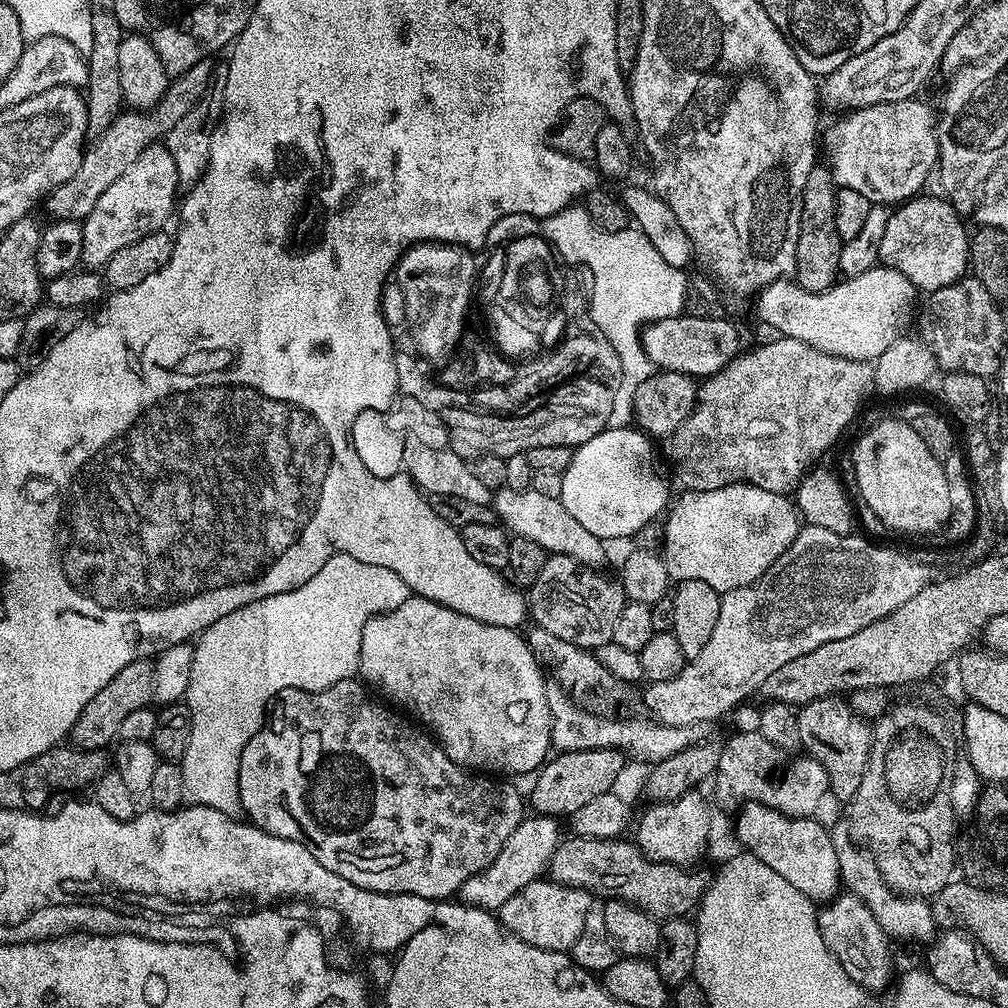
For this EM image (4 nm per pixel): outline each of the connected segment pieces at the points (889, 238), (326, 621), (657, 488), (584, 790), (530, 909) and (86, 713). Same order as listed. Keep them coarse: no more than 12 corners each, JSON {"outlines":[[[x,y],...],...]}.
{"outlines":[[[947,198],[889,215],[879,263],[930,293],[964,279],[970,232]],[[339,552],[194,644],[185,801],[239,817],[273,701],[360,671],[409,595]],[[607,427],[573,451],[558,498],[605,542],[672,495],[655,441]],[[618,748],[560,752],[539,769],[531,807],[571,817],[617,787]],[[530,882],[498,909],[532,946],[571,953],[594,903],[584,888]],[[151,659],[122,666],[86,702],[70,733],[107,749],[122,718],[153,703]]]}

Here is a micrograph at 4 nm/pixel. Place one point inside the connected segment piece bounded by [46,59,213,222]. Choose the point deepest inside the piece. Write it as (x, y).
(125, 136)

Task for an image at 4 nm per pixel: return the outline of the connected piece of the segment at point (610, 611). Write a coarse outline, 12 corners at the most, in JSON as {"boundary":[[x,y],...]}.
{"boundary":[[549,555],[531,619],[579,648],[612,642],[619,579]]}

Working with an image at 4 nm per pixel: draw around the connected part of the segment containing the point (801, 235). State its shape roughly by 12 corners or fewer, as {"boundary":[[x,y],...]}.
{"boundary":[[831,168],[802,190],[794,280],[809,292],[841,275]]}

